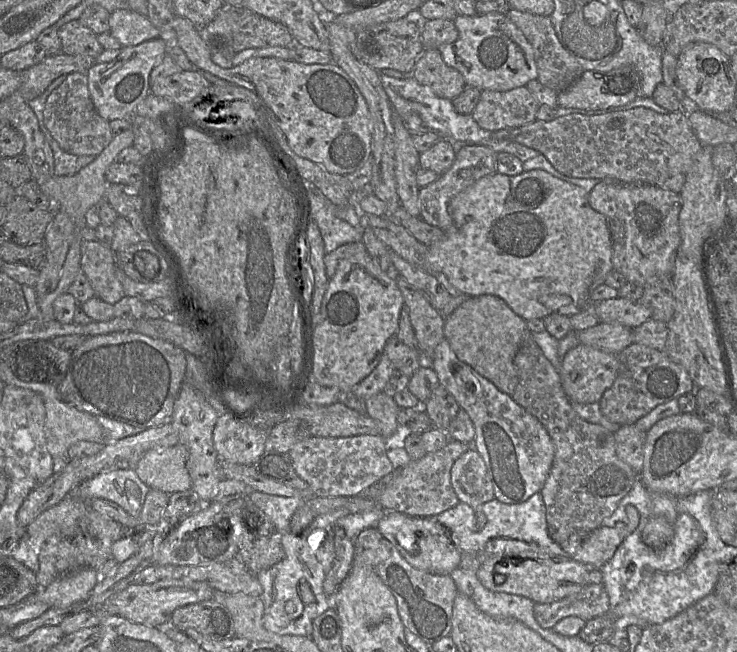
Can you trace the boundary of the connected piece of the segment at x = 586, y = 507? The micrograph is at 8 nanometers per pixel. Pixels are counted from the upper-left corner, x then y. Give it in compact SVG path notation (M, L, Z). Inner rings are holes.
M532 335L525 337L514 357L514 363L519 381L511 395L512 399L543 425L555 448L551 469L540 491L546 509L548 534L565 551L565 556L573 558L586 537L617 509L620 501L640 479L640 472L618 457L614 433L599 424L585 421L574 411L564 393L558 371L544 356Z

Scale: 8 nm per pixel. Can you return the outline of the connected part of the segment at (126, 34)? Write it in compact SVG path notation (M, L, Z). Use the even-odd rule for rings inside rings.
M129 8L111 12L109 27L109 31L122 47L136 46L144 41L159 37L158 29L150 22L147 15Z

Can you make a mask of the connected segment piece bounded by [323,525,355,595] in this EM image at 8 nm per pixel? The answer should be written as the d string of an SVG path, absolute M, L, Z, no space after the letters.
M337 525L334 537L335 559L326 573L323 589L327 595L334 595L340 584L349 574L353 565L354 540L347 537L344 528Z

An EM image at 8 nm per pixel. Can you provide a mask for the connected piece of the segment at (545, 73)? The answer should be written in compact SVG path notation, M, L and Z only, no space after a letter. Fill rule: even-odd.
M516 9L506 14L531 44L537 66L537 80L557 93L572 85L583 73L583 67L560 43L549 16L536 15Z

